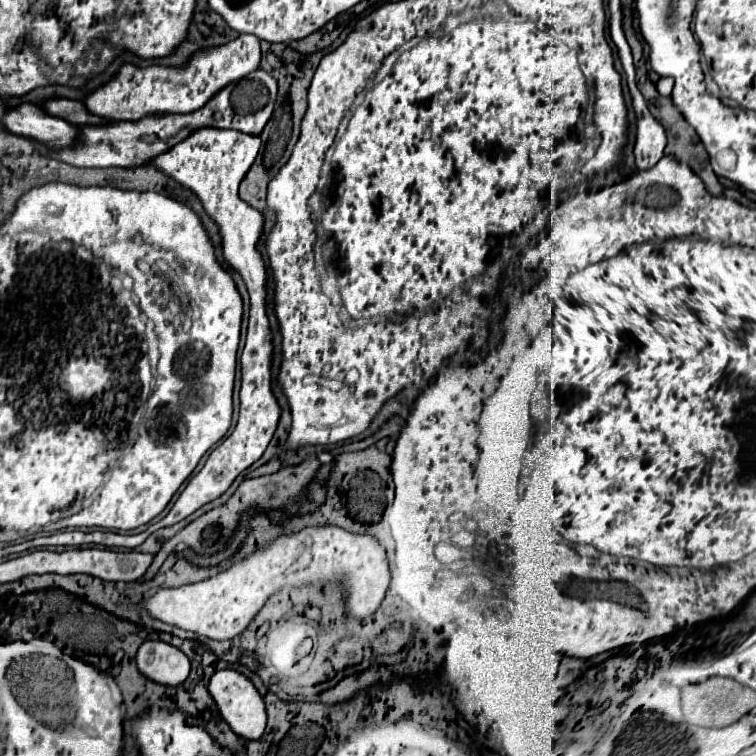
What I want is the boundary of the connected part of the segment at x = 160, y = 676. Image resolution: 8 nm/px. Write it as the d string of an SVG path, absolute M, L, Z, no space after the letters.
M147 640L137 652L137 668L155 682L177 686L181 684L191 668L189 658L175 646L159 640Z

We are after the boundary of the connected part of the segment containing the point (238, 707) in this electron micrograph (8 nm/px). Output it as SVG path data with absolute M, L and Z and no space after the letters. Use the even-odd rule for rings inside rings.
M221 670L215 672L213 678L209 680L209 692L213 694L219 714L225 718L225 722L229 722L231 730L243 738L249 740L257 740L261 738L265 724L267 724L267 712L265 712L265 702L261 698L261 694L257 692L257 688L253 686L253 682L243 676L237 670Z

